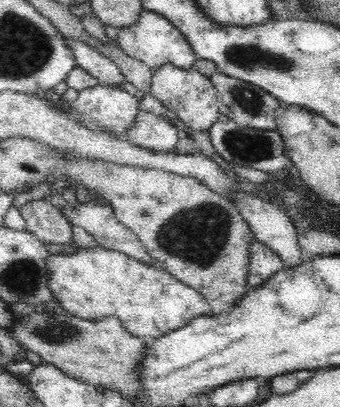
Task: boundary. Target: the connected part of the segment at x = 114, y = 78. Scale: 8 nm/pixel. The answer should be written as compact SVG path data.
M67 38L68 45L72 47L76 64L82 67L86 72L97 78L100 84L104 86L113 86L120 89L125 76L121 73L117 64L114 64L109 58L106 58L99 50L92 48L89 44Z

